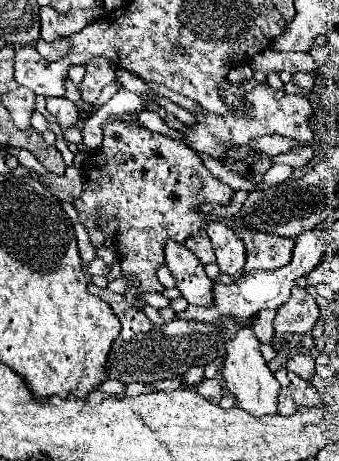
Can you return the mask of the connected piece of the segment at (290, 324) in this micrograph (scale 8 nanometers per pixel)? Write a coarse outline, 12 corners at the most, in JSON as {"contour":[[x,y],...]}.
{"contour":[[294,287],[276,309],[278,335],[306,333],[318,319],[314,297]]}

